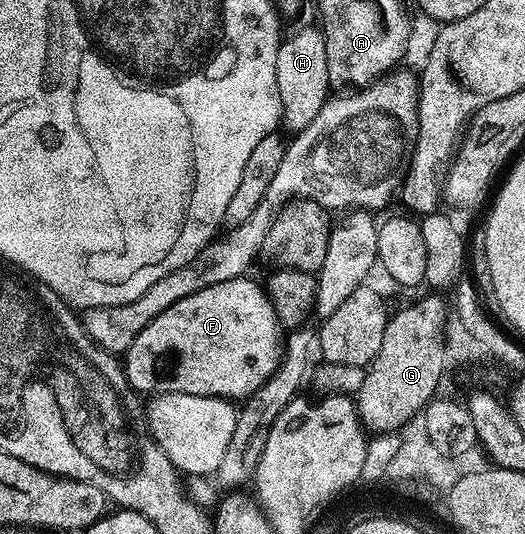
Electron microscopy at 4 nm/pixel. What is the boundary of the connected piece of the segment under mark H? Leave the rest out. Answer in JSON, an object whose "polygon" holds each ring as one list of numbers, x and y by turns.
{"polygon":[[319,26,306,27,297,35,292,35,281,42,276,51,276,95,280,98,280,118,283,126,289,127,292,133,306,129,314,117,318,117,318,109,329,98,330,84,326,73,326,45,324,44,324,32]]}

